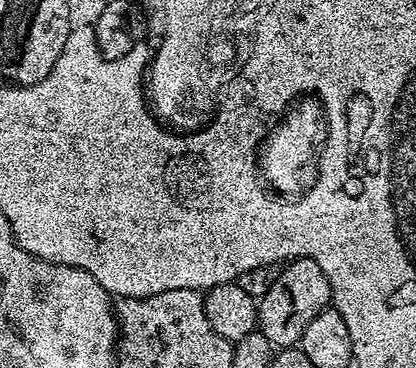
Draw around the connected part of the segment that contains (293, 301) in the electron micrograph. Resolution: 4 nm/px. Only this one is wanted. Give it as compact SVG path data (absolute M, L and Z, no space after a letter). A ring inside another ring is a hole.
M291 259L278 271L281 272L274 277L265 296L260 296L257 304L257 325L263 337L267 337L274 348L280 349L300 344L307 325L311 325L311 321L315 321L315 317L319 317L319 313L330 306L333 294L323 269L319 269L315 261Z

